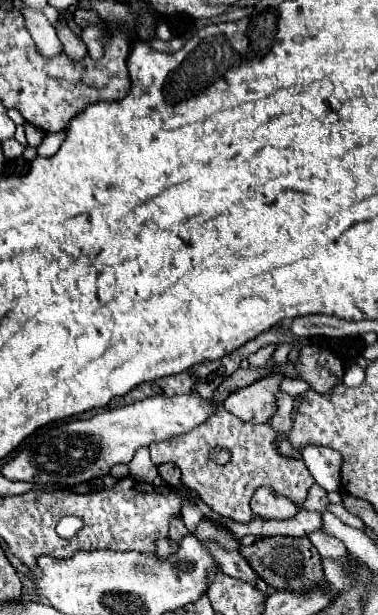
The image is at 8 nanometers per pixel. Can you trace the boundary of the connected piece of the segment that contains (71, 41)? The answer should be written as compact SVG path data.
M59 17L57 21L55 21L55 31L57 31L57 37L59 37L59 41L63 43L63 51L71 57L71 59L83 59L85 55L87 55L87 47L85 47L85 43L81 41L81 37L77 37L69 27L67 27L67 23Z

